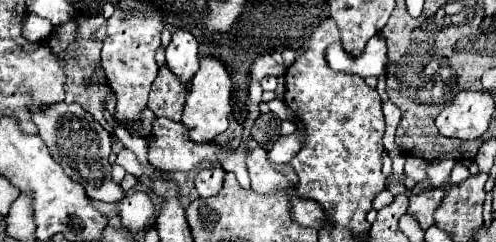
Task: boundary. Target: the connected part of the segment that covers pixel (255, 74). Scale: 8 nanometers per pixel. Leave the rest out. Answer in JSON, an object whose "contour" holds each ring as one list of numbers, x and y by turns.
{"contour":[[269,54,257,56,255,62,253,62,251,68,249,68,249,82,253,82,253,80,261,82,261,80,267,78,267,76,283,76,285,70,287,70,287,68,285,68,283,64,277,64]]}

